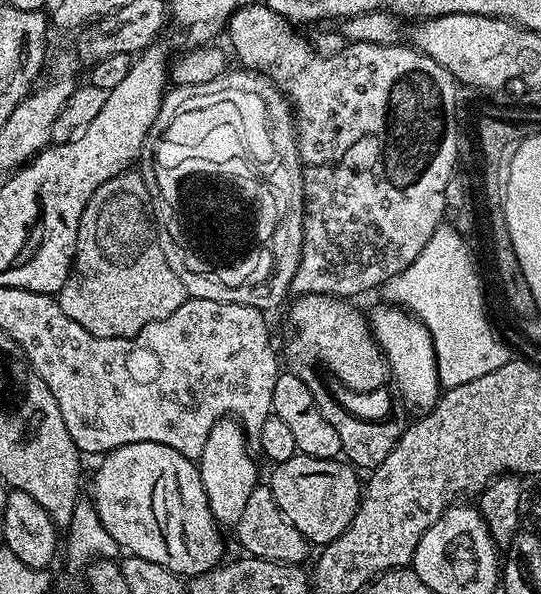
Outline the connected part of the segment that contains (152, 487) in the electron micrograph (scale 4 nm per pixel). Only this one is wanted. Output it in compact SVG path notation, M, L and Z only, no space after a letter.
M139 441L131 445L116 447L115 450L108 452L98 463L101 464L98 465L97 472L93 475L93 496L91 496L91 502L93 508L99 513L99 521L107 529L107 533L111 533L111 537L115 537L118 548L122 552L129 555L138 555L147 561L155 561L155 565L163 565L168 571L174 571L176 575L182 577L202 575L204 571L209 571L213 567L218 566L226 558L225 543L221 540L223 531L222 528L217 526L215 517L207 505L207 497L205 496L203 481L201 480L201 468L194 460L183 457L183 453L179 453L179 449L171 449L171 445L159 445L155 441Z

